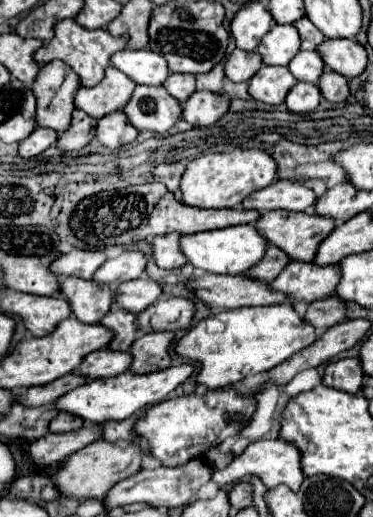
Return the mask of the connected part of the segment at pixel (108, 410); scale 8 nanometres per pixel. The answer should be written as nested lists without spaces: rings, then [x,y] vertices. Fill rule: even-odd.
[[[177,365],[177,367],[167,367],[165,371],[157,371],[157,373],[147,373],[147,375],[133,375],[129,371],[117,375],[117,377],[107,377],[107,379],[97,379],[97,381],[89,381],[69,393],[65,393],[63,397],[59,397],[55,401],[55,409],[61,413],[71,413],[77,415],[81,419],[89,419],[93,423],[107,423],[107,421],[121,421],[131,417],[137,409],[143,407],[151,407],[155,403],[161,403],[169,397],[169,393],[181,385],[189,375],[193,373],[191,365]]]

